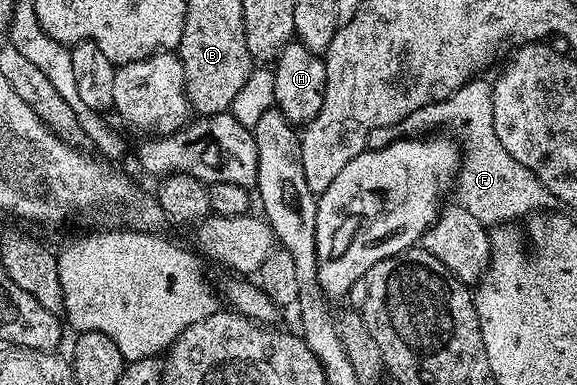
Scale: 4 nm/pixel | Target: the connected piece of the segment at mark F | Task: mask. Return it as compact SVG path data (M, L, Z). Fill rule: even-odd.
M482 77L469 80L442 102L420 106L410 112L400 124L372 130L367 137L367 148L380 150L404 136L424 135L439 128L436 127L438 125L450 127L461 149L461 166L455 184L457 204L473 214L484 226L492 227L510 221L512 217L549 210L549 206L555 204L555 199L530 169L518 164L503 148L502 141L494 130L491 82L480 78Z

